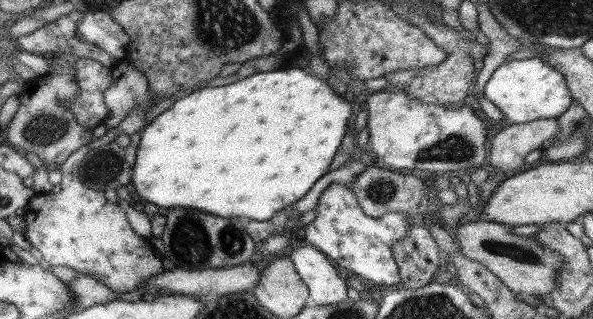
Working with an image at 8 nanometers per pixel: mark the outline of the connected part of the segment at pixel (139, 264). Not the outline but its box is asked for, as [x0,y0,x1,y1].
[22,145,163,293]

